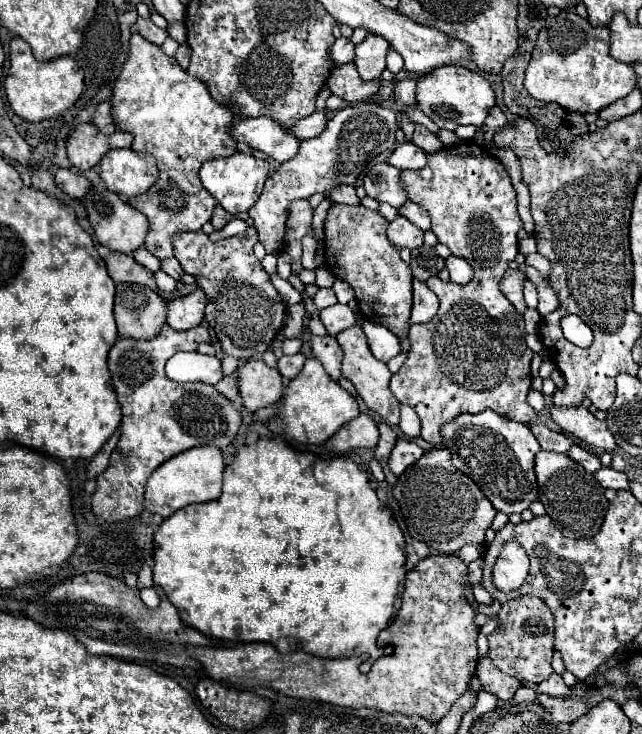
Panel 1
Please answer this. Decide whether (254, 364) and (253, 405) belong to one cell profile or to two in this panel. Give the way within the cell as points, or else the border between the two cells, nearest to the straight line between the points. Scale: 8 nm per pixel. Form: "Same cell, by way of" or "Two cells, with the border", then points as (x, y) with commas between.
Same cell, by way of (259, 373), (255, 390)

